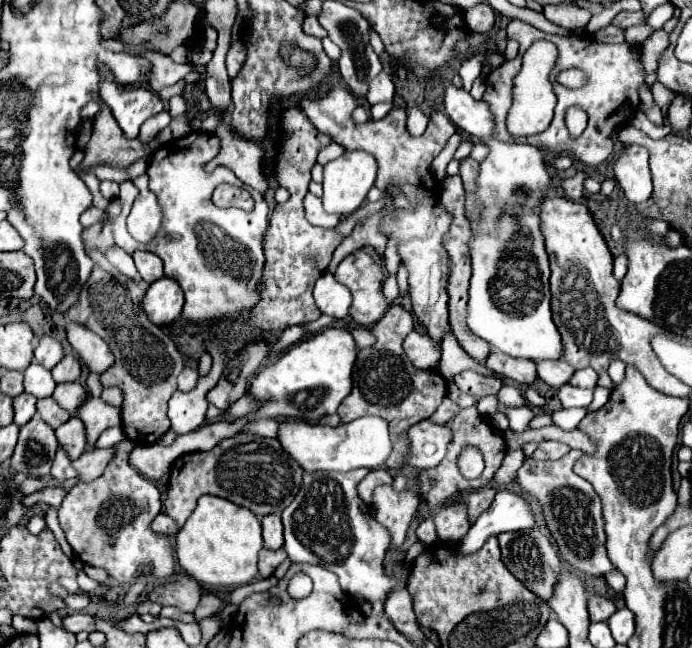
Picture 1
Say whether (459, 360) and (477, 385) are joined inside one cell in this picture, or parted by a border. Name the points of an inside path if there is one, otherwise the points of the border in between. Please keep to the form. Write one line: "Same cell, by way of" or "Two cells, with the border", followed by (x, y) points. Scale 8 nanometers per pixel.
Two cells, with the border (454, 376), (462, 373), (463, 371), (471, 370), (481, 375), (484, 375), (485, 377), (501, 380)

